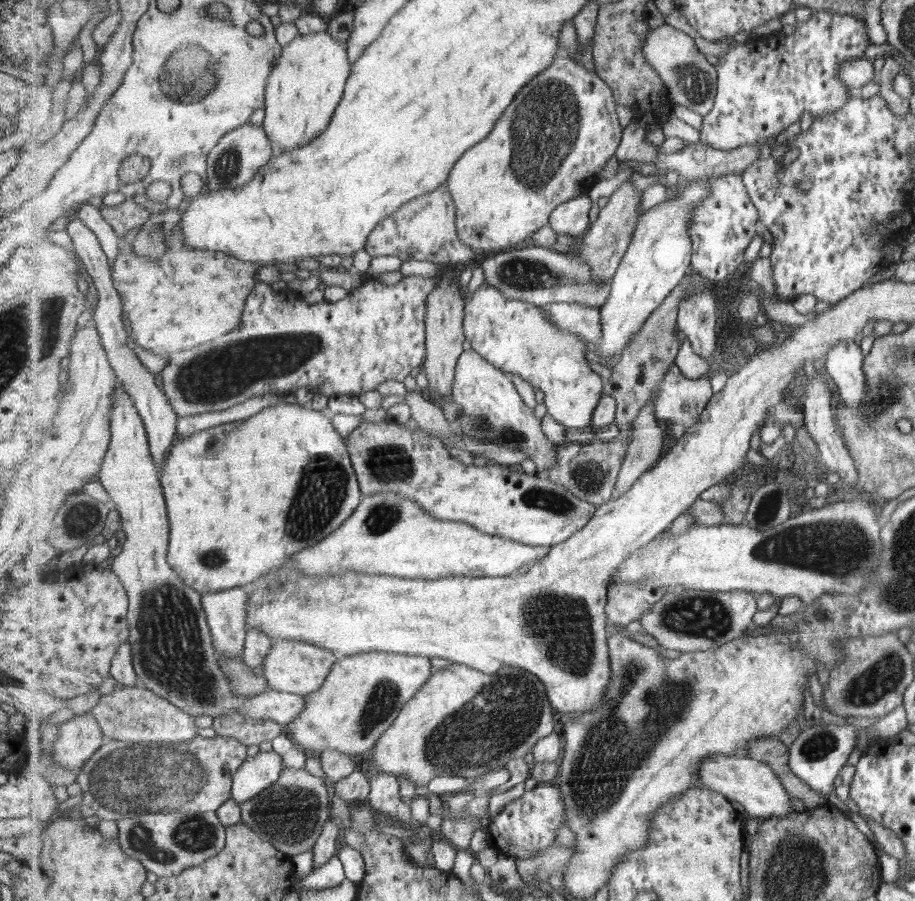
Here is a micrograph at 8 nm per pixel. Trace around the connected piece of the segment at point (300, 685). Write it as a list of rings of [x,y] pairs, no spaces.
[[[277,640],[273,645],[273,649],[265,657],[263,664],[264,676],[269,680],[269,687],[271,689],[306,696],[321,689],[325,684],[329,673],[332,672],[337,657],[331,650],[325,650],[311,642]]]

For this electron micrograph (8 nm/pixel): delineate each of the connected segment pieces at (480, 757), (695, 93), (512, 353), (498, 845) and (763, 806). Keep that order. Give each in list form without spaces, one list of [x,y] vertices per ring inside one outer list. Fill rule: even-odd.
[[[452,662],[448,667],[433,673],[431,679],[415,693],[412,700],[403,705],[398,718],[381,736],[373,752],[360,759],[360,768],[366,772],[366,768],[376,764],[385,773],[413,780],[417,788],[426,786],[432,777],[441,775],[456,775],[473,780],[497,768],[505,767],[513,758],[527,756],[537,742],[554,734],[555,720],[551,704],[545,683],[536,674],[523,668],[505,666],[505,670],[499,670],[499,674],[487,674]],[[483,692],[487,694],[485,700],[489,706],[481,708],[483,712],[479,712],[471,702]]]
[[[664,23],[649,31],[650,36],[644,46],[645,55],[668,87],[670,98],[674,103],[687,106],[701,116],[707,116],[715,106],[718,93],[719,78],[716,66],[707,60],[695,40],[681,30]]]
[[[484,282],[474,292],[467,292],[469,301],[465,306],[464,330],[466,338],[481,356],[500,367],[508,375],[518,375],[523,380],[540,390],[544,394],[544,404],[547,414],[551,415],[559,424],[567,428],[587,428],[593,425],[593,414],[601,397],[604,396],[603,378],[593,372],[585,358],[584,339],[579,334],[569,330],[561,330],[557,324],[546,318],[543,308],[518,299],[506,299],[505,294],[497,287]]]
[[[538,784],[520,798],[506,804],[487,825],[487,836],[490,845],[499,854],[518,859],[532,858],[538,852],[548,850],[557,841],[557,829],[568,825],[565,816],[565,800],[553,784]]]
[[[718,755],[705,760],[699,770],[699,787],[710,788],[723,794],[729,801],[739,802],[744,807],[745,820],[755,816],[787,818],[796,812],[778,774],[765,762],[739,755]]]

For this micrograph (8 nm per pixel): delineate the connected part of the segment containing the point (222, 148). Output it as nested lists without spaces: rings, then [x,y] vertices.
[[[249,122],[225,134],[211,149],[208,156],[208,189],[211,192],[241,188],[251,182],[275,155],[273,142],[265,132],[265,126],[253,126]]]

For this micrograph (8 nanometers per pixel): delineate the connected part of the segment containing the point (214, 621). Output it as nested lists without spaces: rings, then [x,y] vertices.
[[[233,587],[202,594],[208,624],[216,652],[223,658],[237,658],[245,650],[247,640],[248,587]]]

